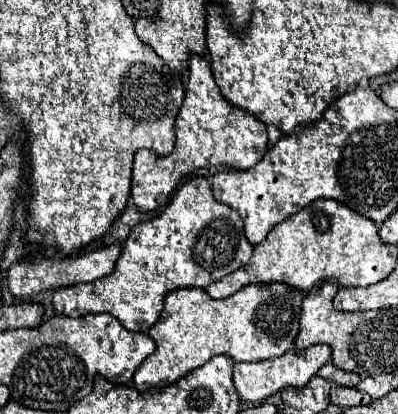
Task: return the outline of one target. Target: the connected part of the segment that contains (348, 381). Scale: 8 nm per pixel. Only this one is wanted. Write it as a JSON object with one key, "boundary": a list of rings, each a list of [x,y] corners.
{"boundary":[[[331,363],[323,365],[323,367],[317,371],[317,375],[323,377],[323,379],[333,381],[333,383],[337,383],[337,385],[343,385],[343,387],[357,387],[359,381],[361,381],[355,373],[353,373],[353,375],[351,375],[351,373],[345,373],[345,371],[337,369],[337,367],[331,365]]]}

